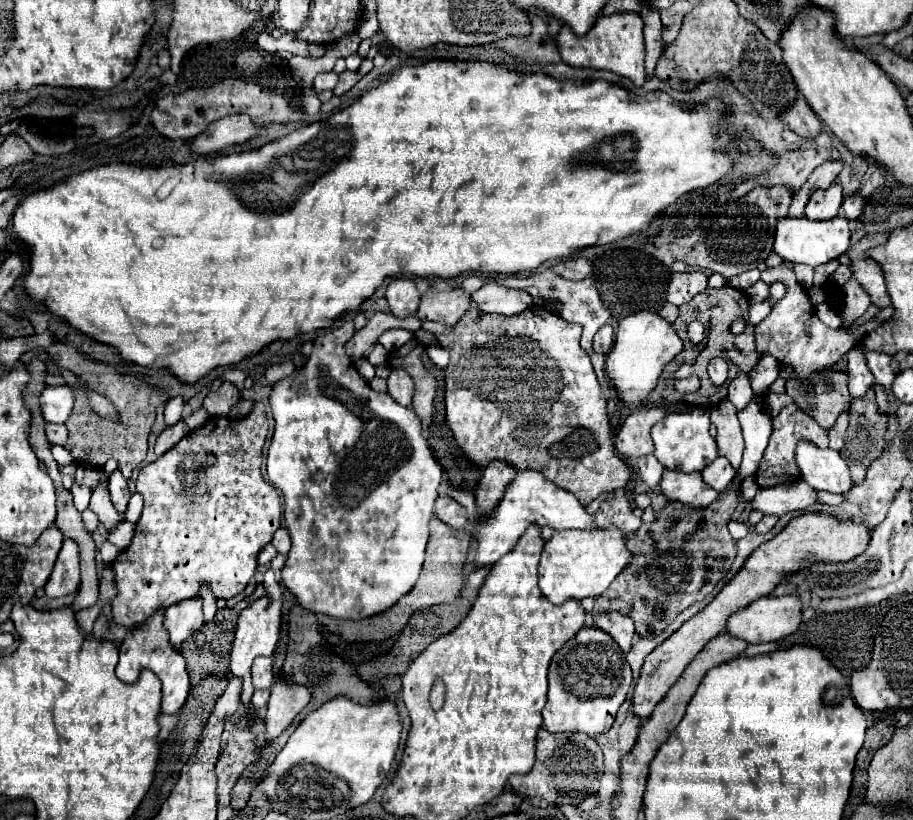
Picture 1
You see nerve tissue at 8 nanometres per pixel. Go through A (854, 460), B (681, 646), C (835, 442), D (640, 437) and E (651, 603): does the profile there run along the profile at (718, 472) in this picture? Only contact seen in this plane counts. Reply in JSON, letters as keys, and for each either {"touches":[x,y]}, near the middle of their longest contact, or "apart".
{"A":"apart","B":"apart","C":"apart","D":"apart","E":{"touches":[726,488]}}

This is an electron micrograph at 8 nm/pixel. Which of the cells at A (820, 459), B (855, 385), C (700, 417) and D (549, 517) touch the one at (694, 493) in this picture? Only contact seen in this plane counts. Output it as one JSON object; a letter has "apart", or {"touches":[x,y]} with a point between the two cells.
{"A":"apart","B":"apart","C":{"touches":[682,471]},"D":"apart"}

